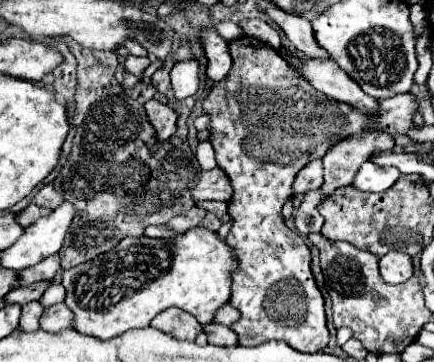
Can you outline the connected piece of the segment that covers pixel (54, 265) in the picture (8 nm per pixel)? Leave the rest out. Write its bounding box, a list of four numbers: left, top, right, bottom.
[19,255,61,285]

